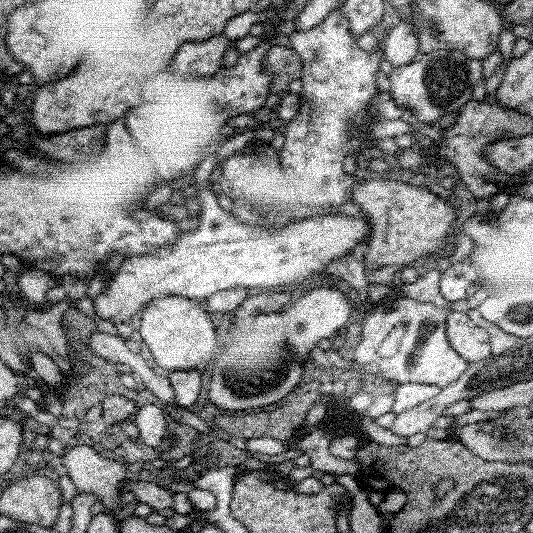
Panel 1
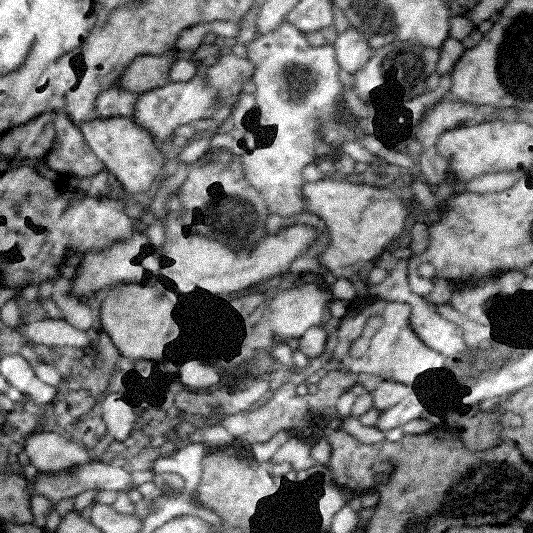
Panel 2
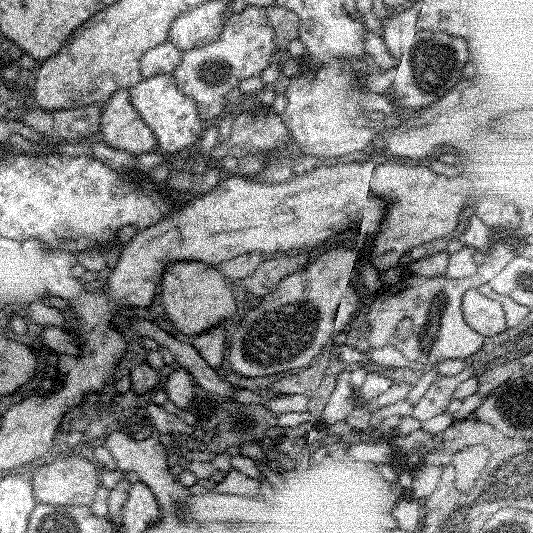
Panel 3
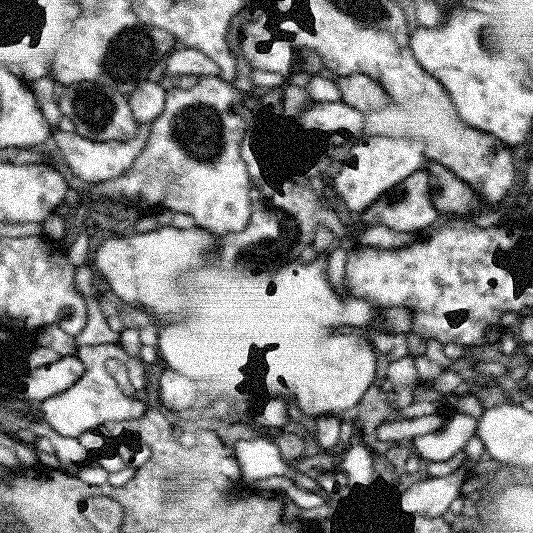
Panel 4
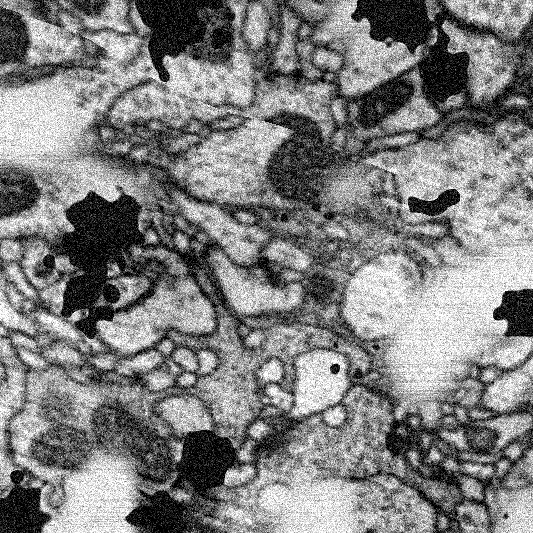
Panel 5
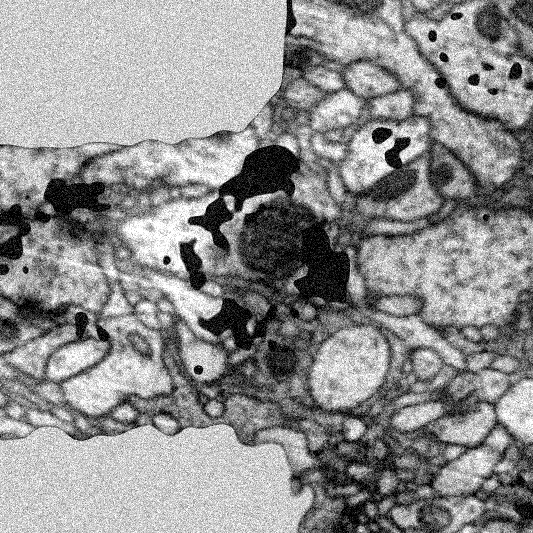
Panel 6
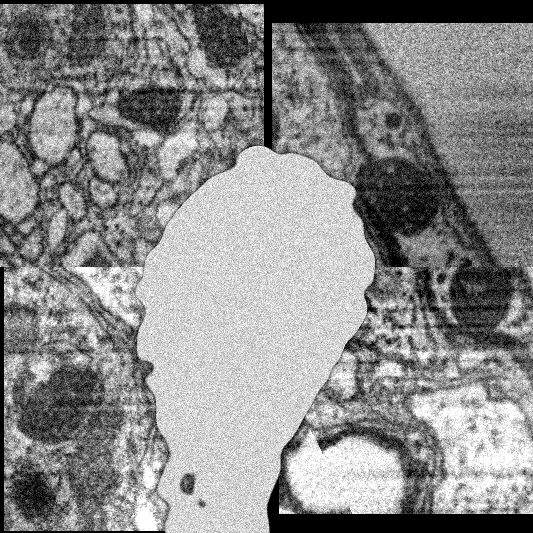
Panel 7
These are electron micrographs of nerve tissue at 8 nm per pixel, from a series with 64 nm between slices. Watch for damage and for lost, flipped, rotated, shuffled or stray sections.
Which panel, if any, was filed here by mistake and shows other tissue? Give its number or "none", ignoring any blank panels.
7

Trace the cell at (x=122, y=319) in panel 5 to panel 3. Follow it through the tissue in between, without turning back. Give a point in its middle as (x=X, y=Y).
(x=435, y=305)

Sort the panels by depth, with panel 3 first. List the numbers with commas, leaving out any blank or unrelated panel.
3, 1, 2, 4, 6, 5

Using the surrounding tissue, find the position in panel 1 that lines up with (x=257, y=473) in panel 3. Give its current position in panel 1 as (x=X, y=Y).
(x=218, y=509)

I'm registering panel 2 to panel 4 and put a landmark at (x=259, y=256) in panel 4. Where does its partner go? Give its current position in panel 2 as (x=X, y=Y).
(x=235, y=207)

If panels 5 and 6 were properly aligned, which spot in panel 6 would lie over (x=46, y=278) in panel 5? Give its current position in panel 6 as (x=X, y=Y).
(x=8, y=340)

